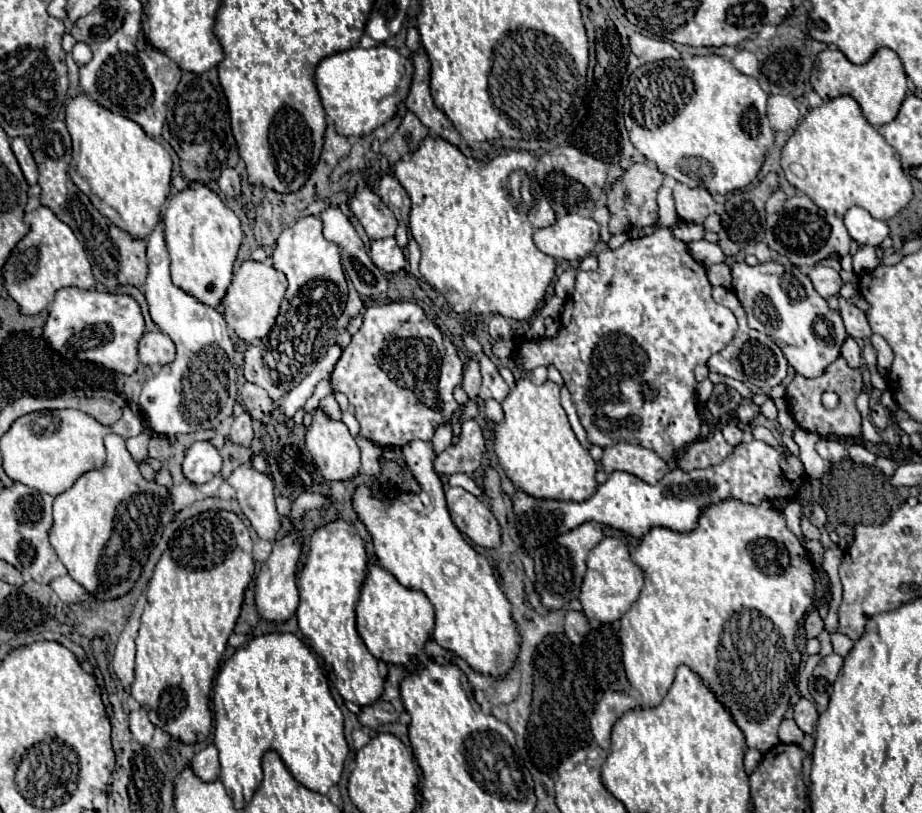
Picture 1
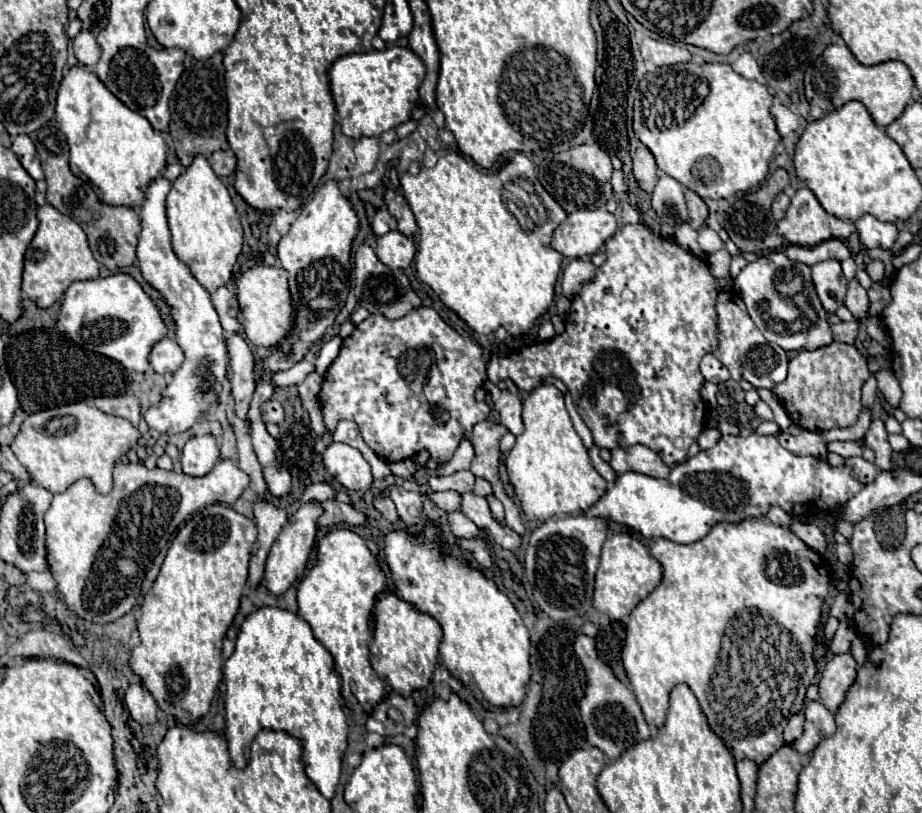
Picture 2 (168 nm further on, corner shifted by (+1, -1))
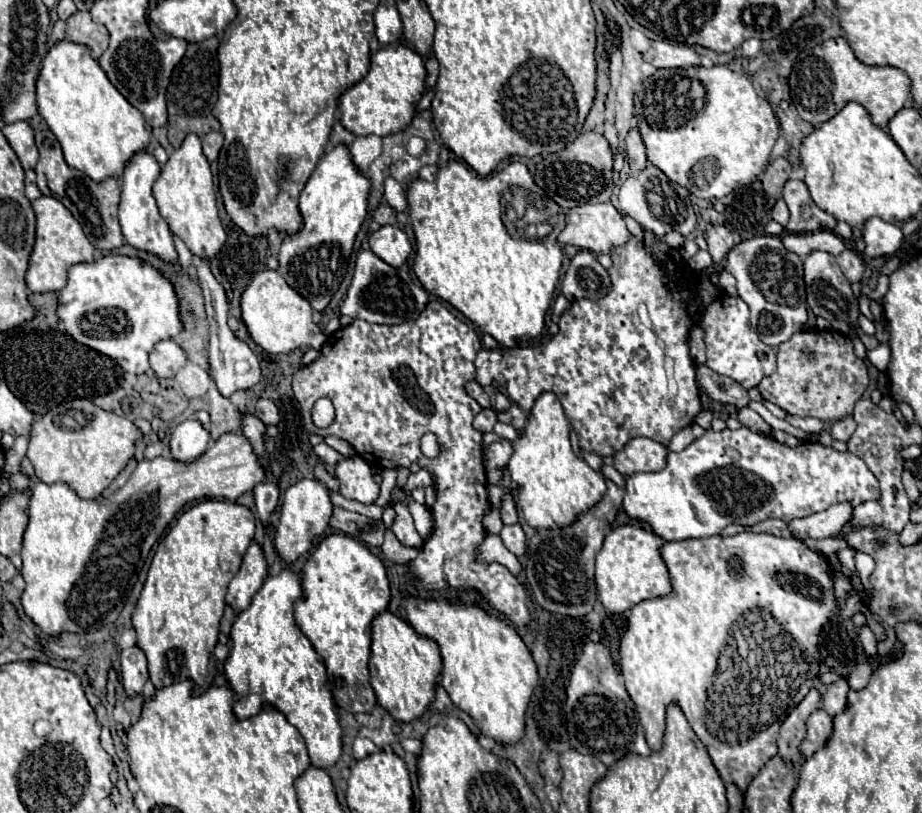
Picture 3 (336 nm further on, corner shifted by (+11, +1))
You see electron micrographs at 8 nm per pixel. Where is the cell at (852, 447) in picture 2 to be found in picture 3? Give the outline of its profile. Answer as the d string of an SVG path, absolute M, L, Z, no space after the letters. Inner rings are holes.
M851 415L845 417L845 419L841 419L841 421L831 423L831 429L829 429L831 437L837 439L837 441L849 441L849 437L853 435L853 431L855 431L855 421L853 421Z

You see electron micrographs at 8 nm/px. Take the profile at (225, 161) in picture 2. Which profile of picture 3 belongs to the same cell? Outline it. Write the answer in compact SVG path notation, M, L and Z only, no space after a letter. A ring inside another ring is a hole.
M213 131L213 133L207 133L203 137L203 153L205 153L205 157L207 157L209 163L217 161L217 155L219 155L221 145L223 145L223 135L221 133L215 133Z

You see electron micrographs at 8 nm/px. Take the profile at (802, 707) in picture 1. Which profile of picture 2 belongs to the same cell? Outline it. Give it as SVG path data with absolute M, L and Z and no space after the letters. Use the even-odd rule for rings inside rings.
M809 701L803 713L805 713L805 731L801 739L793 743L793 749L809 755L819 745L819 741L831 737L837 727L833 713L827 707L823 707L819 701Z

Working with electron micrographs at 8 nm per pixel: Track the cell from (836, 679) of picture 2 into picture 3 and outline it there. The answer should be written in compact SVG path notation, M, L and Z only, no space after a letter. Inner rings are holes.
M839 677L835 683L827 685L825 693L821 695L821 701L823 701L821 707L823 707L831 717L839 715L839 713L845 709L845 705L847 705L847 691L849 691L847 681L845 681L843 677Z

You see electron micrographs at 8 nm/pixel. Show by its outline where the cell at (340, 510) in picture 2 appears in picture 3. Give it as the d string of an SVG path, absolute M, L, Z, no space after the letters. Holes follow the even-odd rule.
M335 507L333 509L333 515L329 519L329 525L333 529L339 529L359 541L365 541L373 547L379 547L383 543L383 523L381 521L373 521L365 515L359 515L359 513L353 513L353 511L345 511L341 507Z

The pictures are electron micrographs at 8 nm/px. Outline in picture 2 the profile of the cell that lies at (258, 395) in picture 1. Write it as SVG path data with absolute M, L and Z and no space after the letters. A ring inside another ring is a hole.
M269 399L267 403L263 403L261 411L263 411L265 423L281 423L283 421L283 407L277 399Z

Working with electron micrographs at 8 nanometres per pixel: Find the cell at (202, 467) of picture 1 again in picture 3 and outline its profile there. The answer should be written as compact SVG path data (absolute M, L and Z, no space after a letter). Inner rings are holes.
M187 419L173 429L169 445L173 459L189 463L201 457L201 453L209 447L209 433L197 419Z

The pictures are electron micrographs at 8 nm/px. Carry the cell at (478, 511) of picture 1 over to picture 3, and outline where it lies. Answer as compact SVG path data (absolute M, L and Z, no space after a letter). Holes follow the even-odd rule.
M509 525L501 529L501 539L503 545L517 557L521 557L525 553L525 533L519 525Z

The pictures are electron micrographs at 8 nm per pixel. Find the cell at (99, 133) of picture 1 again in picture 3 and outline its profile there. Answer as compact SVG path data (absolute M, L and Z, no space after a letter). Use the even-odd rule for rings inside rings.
M61 41L49 49L37 79L37 105L59 139L67 165L81 169L97 183L107 177L119 179L125 171L125 161L149 145L151 135L145 129L143 115L109 83L99 63L89 57L89 49L83 45Z

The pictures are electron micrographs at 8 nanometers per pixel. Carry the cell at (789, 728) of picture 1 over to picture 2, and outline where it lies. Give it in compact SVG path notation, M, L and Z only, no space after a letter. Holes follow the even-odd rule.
M797 713L797 715L793 715L793 717L789 719L789 723L787 723L787 727L785 727L785 739L787 739L787 743L793 743L795 739L801 737L801 733L803 733L803 723L805 723L805 715L803 715L803 713Z

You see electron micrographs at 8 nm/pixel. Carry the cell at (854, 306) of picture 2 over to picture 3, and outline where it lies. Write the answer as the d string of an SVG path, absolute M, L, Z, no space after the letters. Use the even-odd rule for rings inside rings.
M845 249L845 251L837 257L837 263L839 263L839 267L841 267L845 279L847 279L851 285L857 283L857 281L861 281L861 277L863 277L863 269L865 269L865 267L863 267L861 257L859 257L855 251Z

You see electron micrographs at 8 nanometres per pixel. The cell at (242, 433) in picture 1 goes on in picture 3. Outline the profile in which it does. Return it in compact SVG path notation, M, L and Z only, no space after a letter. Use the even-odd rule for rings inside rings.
M193 255L193 265L197 269L199 275L199 283L203 289L203 297L205 297L205 313L207 313L207 321L209 321L209 333L211 333L211 343L209 343L209 365L211 365L211 375L213 381L217 383L217 389L223 397L233 397L233 393L237 391L247 391L253 385L259 383L261 379L261 367L259 367L259 359L255 357L255 353L249 349L247 343L239 341L235 337L235 333L229 329L227 325L227 297L225 297L225 289L221 287L221 283L213 277L213 273L209 271L209 265L205 259L195 257Z

